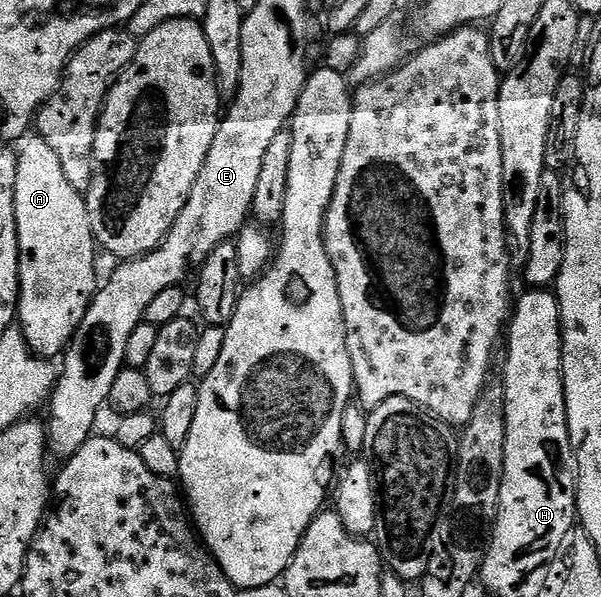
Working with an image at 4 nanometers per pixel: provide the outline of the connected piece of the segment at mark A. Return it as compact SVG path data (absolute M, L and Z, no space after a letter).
M34 135L21 142L17 155L16 231L20 287L16 321L30 350L38 357L54 359L74 338L79 323L88 311L90 301L98 291L100 276L98 277L98 265L94 262L96 242L92 223L88 219L86 198L76 191L76 187L72 187L72 183L68 183L68 178L64 176L64 166L60 164L56 151L52 151L52 147L48 147L42 137Z

